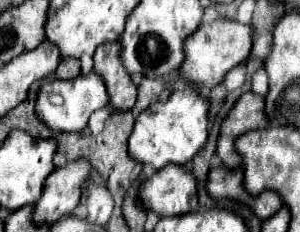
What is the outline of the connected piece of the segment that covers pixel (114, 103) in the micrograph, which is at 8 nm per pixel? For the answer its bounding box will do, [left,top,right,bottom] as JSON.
[93,41,137,111]

